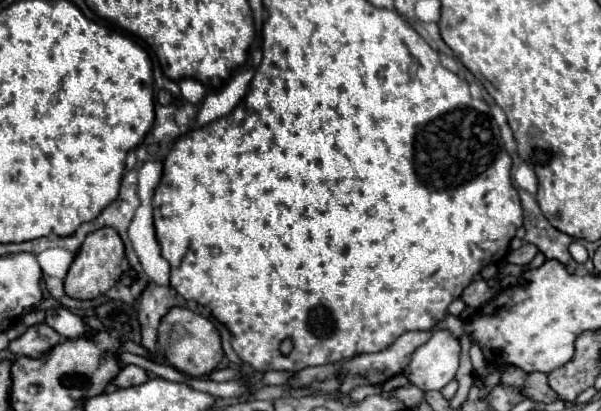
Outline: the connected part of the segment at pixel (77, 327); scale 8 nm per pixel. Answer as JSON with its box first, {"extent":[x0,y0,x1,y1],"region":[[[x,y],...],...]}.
{"extent":[45,308,93,338],"region":[[[67,308],[45,310],[45,324],[51,326],[55,332],[59,332],[63,338],[79,338],[83,334],[93,332],[89,326],[83,324],[79,316],[71,314]]]}

